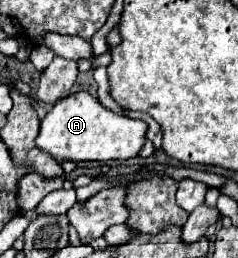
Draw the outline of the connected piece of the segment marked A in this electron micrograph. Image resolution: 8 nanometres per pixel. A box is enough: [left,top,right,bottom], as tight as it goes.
[35,91,147,161]

